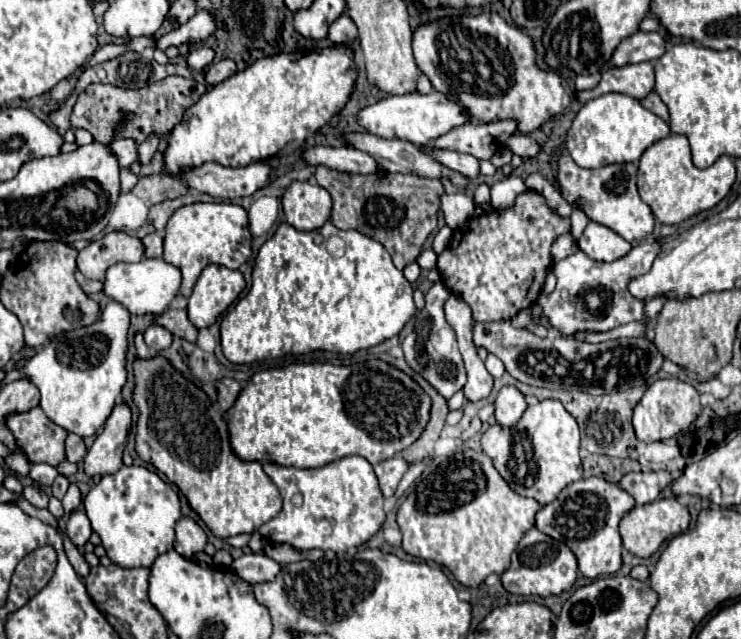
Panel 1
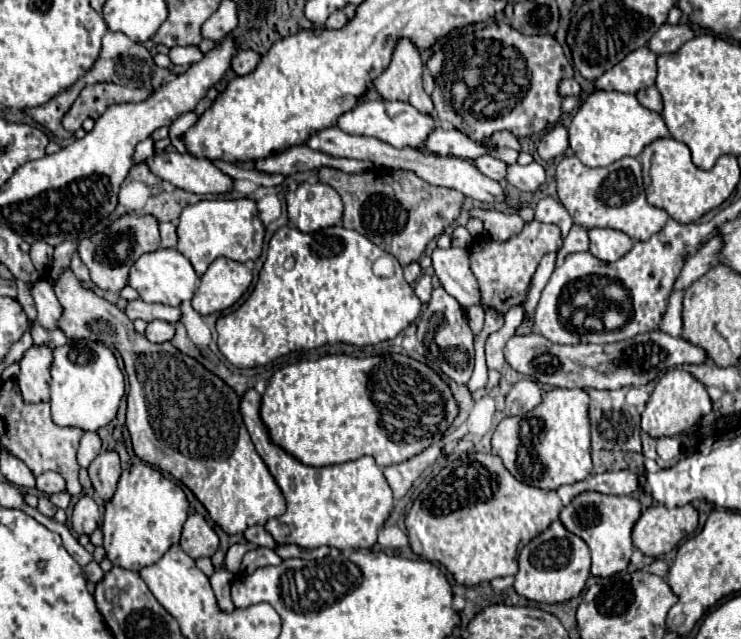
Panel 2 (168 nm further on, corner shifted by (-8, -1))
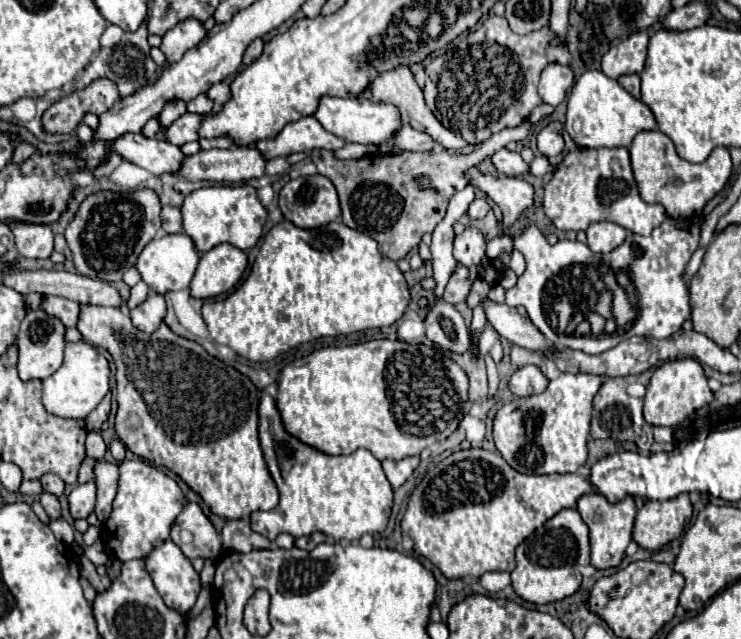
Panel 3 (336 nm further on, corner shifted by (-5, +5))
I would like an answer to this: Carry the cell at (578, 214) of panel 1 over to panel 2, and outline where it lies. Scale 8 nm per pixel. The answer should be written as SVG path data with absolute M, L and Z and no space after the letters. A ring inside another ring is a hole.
M574 226L570 230L570 234L566 236L562 250L558 252L558 266L562 264L562 260L572 254L572 252L586 252L588 250L588 230L582 226Z

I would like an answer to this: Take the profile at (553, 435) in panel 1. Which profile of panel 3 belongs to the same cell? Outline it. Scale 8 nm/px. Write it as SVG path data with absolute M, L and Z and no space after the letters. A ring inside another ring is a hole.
M561 374L543 394L503 404L493 420L493 438L505 462L523 474L571 474L585 466L591 400L601 382L603 378L593 374Z

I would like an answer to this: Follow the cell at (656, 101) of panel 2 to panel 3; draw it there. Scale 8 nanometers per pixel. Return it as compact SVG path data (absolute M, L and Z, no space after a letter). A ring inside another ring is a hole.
M627 74L619 78L619 84L633 96L633 98L641 98L641 80L637 74Z

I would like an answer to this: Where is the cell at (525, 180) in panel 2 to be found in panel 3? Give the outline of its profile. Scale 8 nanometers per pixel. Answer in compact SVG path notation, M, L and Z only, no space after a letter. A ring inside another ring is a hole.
M539 156L539 158L535 158L531 164L529 164L529 174L533 174L533 176L543 176L543 174L547 174L549 172L549 162L547 162L547 158L545 156Z

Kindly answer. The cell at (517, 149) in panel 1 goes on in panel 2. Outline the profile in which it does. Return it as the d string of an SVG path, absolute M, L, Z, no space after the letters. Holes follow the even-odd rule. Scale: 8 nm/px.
M556 124L552 130L548 130L538 142L538 154L542 160L554 160L556 156L562 156L566 148L568 148L568 130L562 124Z

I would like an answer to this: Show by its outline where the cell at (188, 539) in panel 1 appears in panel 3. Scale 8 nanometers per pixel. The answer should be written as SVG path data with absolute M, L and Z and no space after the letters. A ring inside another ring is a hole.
M191 502L183 508L183 512L177 516L173 528L171 528L171 540L183 550L183 554L193 558L219 558L221 554L221 538L209 518L203 514L203 510ZM181 530L189 530L193 534L193 542L185 544L181 542L179 534Z

